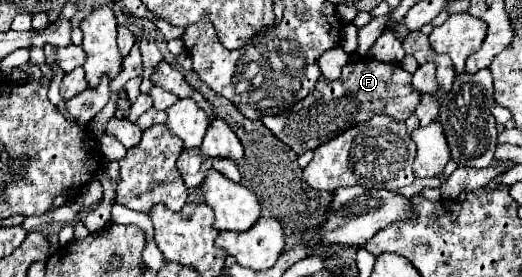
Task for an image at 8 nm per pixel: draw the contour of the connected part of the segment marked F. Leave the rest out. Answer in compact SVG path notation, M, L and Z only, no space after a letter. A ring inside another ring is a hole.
M368 56L354 58L344 66L338 80L318 78L314 90L296 102L292 108L276 116L262 116L262 124L296 154L314 150L320 144L336 138L344 130L360 124L374 114L388 114L396 120L406 120L420 102L420 92L412 86L412 74L402 70L400 64L376 62Z

